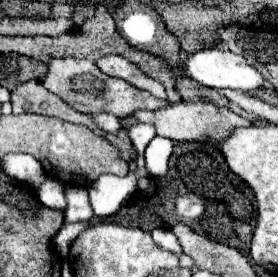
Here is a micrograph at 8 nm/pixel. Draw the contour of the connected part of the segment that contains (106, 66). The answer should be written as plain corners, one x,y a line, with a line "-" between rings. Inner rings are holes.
116,54
104,56
104,58
100,58
96,64
98,64
98,68
100,68
104,74
108,74
108,76
122,78
122,80
130,82
132,86
140,88
140,90
152,92
156,98
166,98
164,86
162,86
158,80
146,76
136,64
132,64
132,62
126,60
124,56
116,56

